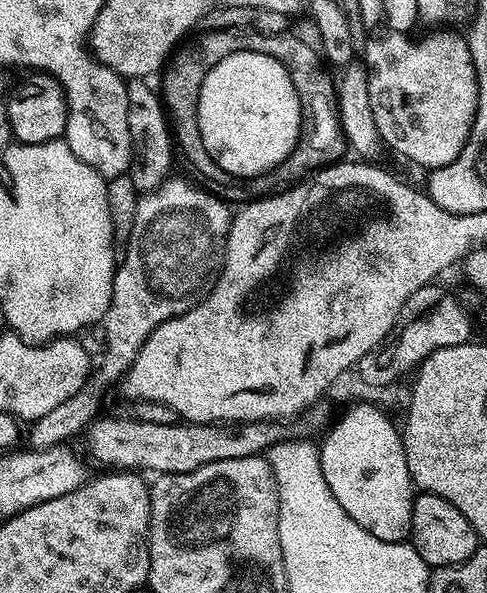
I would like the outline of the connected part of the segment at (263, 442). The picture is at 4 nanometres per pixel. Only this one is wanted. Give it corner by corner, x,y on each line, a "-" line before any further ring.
132,416
126,418
100,417
91,423
91,448
96,458
107,464
113,464
115,468
132,468
134,471
156,470
156,475
184,474
205,465
207,462
217,460
233,460
234,458
254,458
262,455
271,443
276,441
277,434
270,421
244,422
239,425
220,424
218,422
189,422
180,421
178,424
165,425
159,423
139,422

